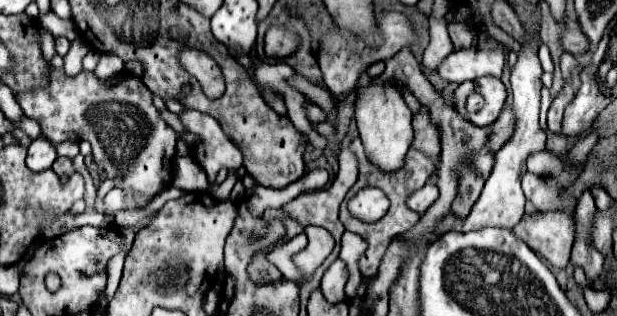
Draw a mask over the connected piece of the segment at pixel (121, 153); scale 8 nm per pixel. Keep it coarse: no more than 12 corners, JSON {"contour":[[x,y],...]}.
{"contour":[[51,69],[17,97],[45,139],[89,141],[117,187],[171,179],[169,139],[139,77]]}

